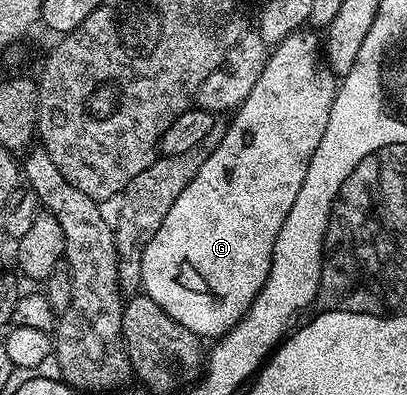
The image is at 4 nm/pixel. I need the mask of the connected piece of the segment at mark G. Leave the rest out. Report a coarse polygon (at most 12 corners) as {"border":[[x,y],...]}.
{"border":[[314,31],[169,206],[142,291],[200,338],[251,308],[325,134]]}

